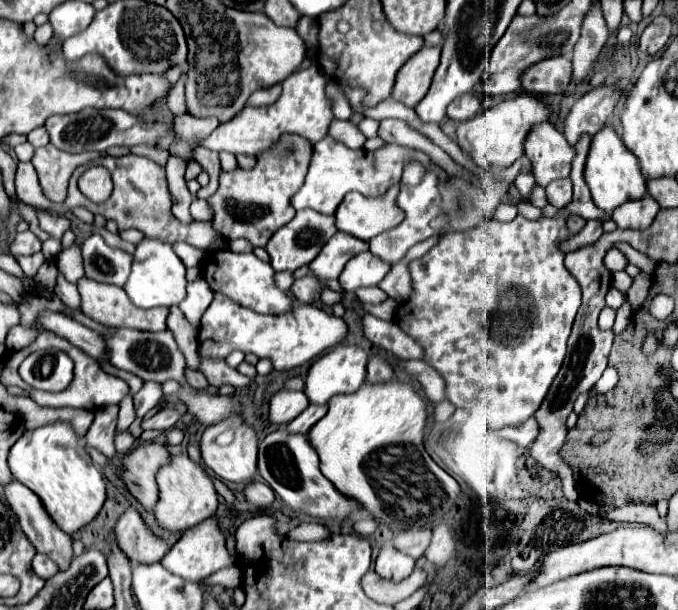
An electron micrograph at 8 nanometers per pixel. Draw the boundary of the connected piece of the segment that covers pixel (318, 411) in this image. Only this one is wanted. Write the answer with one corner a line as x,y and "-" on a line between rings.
308,405
294,421
290,421
286,425
286,431
288,433
308,433
310,427
320,421
320,417
326,415
326,405

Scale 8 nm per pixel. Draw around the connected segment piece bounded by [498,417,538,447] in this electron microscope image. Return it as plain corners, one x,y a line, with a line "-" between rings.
532,417
532,419
526,419
524,423
520,423
520,427
504,427
504,429
500,429
498,435
504,437
504,439
514,441
520,447
528,447
538,435
538,423

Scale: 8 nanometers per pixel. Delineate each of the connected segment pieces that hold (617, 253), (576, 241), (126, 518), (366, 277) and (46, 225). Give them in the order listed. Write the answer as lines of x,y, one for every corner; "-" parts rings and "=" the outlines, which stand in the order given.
612,249
612,253
608,253
604,257
604,263
614,273
614,271
624,271
624,267
628,265
628,259
626,259
626,255
620,249
=
590,219
590,221
584,225
584,229
582,229
578,235
568,237
568,241
560,245
560,249
562,249
564,253
568,253
568,251
574,251
574,249
578,249
578,247
592,245
592,243
596,243
596,241
600,239
602,233
604,233
604,231
602,231
602,221
600,221
600,219
=
128,507
116,521
114,535
116,543
120,543
120,551
128,555
130,563
156,563
168,551
168,545
150,533
134,507
=
366,251
352,257
346,263
340,275
340,285
344,287
344,291
356,291
358,287
372,287
378,285
390,269
392,267
388,267
388,263
376,259
376,255
=
38,211
38,217
40,217
40,229
44,229
54,239
60,239
72,225
72,221
68,217
64,217
64,219
62,217
54,217
48,211

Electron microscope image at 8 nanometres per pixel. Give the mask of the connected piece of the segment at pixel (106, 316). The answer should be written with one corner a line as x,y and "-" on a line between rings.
88,277
78,279
76,287
78,287
78,293
82,297
84,315
94,319
96,323
102,323
102,325
108,325
108,327
132,327
132,329
138,329
138,331
164,331
166,329
166,317
170,313
168,307
140,309
134,303
130,303
130,299
122,291
122,287
106,285
106,283
96,283
96,281
88,279

